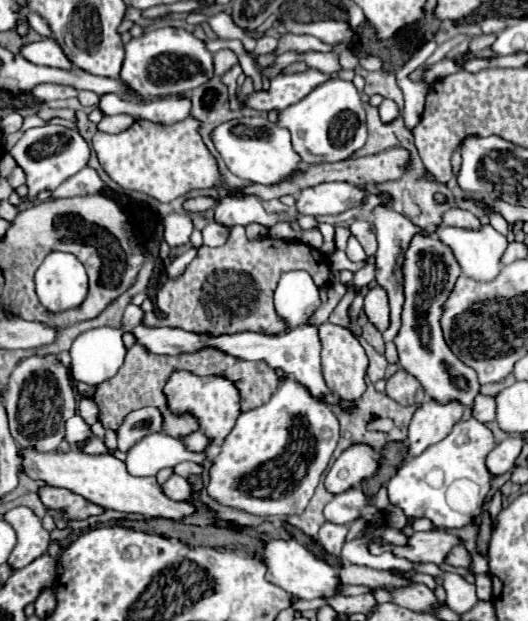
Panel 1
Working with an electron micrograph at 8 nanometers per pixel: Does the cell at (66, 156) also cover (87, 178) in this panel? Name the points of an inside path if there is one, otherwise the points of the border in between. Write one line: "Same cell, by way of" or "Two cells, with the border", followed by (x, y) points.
Two cells, with the border (53, 191), (62, 183), (65, 183), (65, 180), (68, 180), (73, 174), (88, 166)

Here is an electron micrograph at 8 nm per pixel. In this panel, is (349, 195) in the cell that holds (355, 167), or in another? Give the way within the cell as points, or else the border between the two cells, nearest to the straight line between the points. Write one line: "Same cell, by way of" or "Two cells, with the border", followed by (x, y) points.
Two cells, with the border (295, 195), (303, 188), (332, 181), (348, 182), (367, 189)

